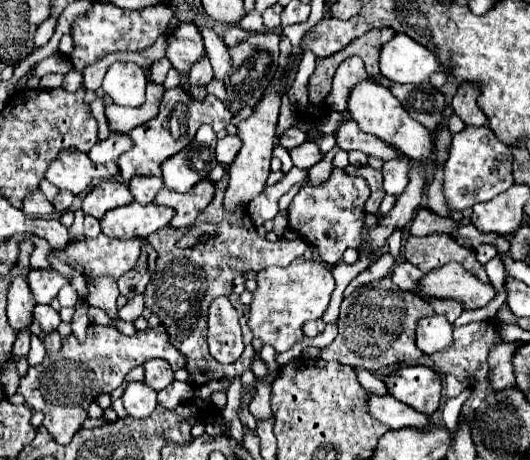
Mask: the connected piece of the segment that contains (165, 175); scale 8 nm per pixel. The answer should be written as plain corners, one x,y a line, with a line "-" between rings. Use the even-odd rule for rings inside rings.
202,125
192,139
190,147
182,149
178,155
172,155
162,163
162,181
170,191
186,193
198,181
206,179
216,167
216,133
210,125

